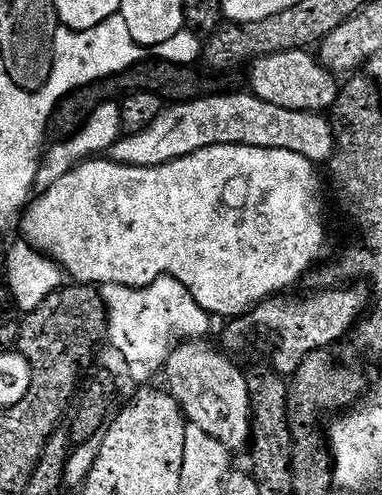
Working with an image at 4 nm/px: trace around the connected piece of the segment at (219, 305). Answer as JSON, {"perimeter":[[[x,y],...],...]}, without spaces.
{"perimeter":[[[213,145],[197,149],[187,157],[152,167],[132,167],[109,159],[98,160],[102,159],[83,160],[62,178],[56,179],[56,183],[41,190],[37,194],[39,197],[33,198],[34,206],[26,213],[26,233],[34,240],[33,248],[45,254],[57,268],[59,265],[68,276],[75,277],[86,285],[126,285],[130,289],[141,290],[143,287],[153,286],[150,284],[157,277],[171,277],[182,284],[179,286],[190,294],[190,298],[204,312],[215,318],[233,319],[250,312],[261,301],[293,290],[290,288],[321,259],[322,252],[326,249],[326,225],[322,222],[322,205],[318,202],[318,181],[310,170],[313,169],[312,162],[302,153],[251,145]]]}

